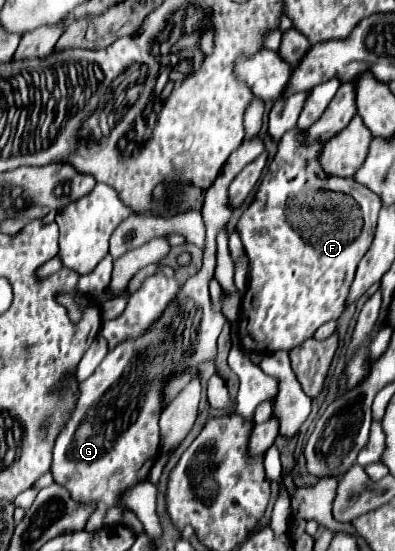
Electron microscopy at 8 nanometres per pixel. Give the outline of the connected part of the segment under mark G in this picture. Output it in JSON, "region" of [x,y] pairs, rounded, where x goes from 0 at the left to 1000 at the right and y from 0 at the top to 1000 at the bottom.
{"region":[[[514,479],[514,486],[478,505],[463,523],[458,534],[448,537],[448,548],[438,548],[438,555],[408,574],[408,584],[397,584],[397,592],[387,592],[387,599],[377,599],[377,606],[367,613],[357,613],[357,621],[316,621],[306,628],[296,628],[291,635],[281,635],[261,657],[246,664],[246,672],[210,693],[195,693],[195,730],[185,748],[175,751],[170,766],[159,770],[139,809],[134,809],[134,842],[129,842],[129,857],[144,878],[165,882],[180,897],[180,904],[200,915],[235,915],[235,929],[215,951],[220,966],[251,962],[266,951],[266,933],[276,922],[296,918],[311,926],[306,947],[337,962],[342,969],[352,969],[362,962],[352,940],[342,929],[332,929],[316,915],[311,915],[311,897],[327,893],[342,878],[377,871],[382,860],[382,846],[392,842],[397,828],[403,828],[403,751],[397,744],[408,744],[408,730],[397,730],[397,708],[408,708],[408,701],[397,701],[397,693],[408,693],[408,686],[438,675],[453,675],[458,664],[504,664],[514,653],[534,653],[549,642],[549,610],[559,606],[565,592],[580,584],[559,563],[539,559],[534,537],[529,537],[529,505],[539,501],[539,479]]]}

